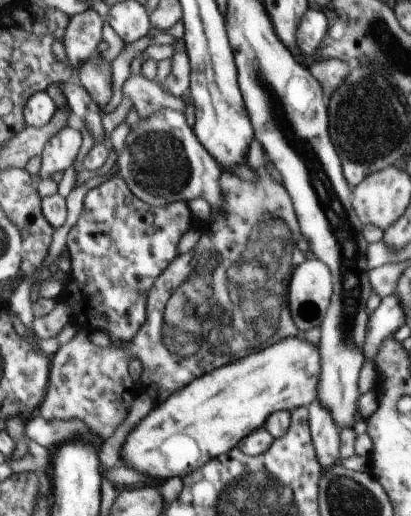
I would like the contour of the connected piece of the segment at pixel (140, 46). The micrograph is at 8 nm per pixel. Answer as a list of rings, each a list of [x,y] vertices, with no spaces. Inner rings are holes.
[[[152,27],[150,32],[140,37],[138,41],[134,43],[127,43],[125,48],[120,54],[111,62],[112,70],[112,97],[110,101],[102,108],[103,114],[112,113],[118,105],[121,103],[123,98],[123,84],[131,76],[131,63],[134,58],[140,56],[148,48],[148,41],[151,44],[154,37],[161,33],[162,29]]]

